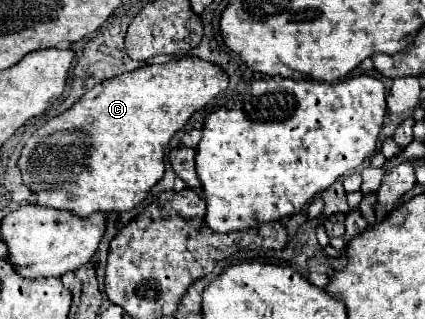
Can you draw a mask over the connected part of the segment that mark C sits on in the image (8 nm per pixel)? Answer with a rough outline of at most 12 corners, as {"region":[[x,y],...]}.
{"region":[[170,57],[86,91],[18,159],[42,207],[130,211],[228,87]]}

